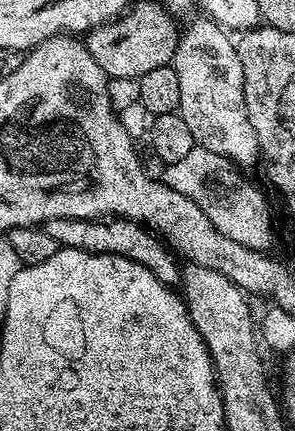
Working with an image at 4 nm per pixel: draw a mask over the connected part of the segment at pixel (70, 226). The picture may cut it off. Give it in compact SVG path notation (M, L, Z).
M65 218L62 219L61 224L48 225L46 231L56 240L60 248L68 246L90 254L116 254L128 258L149 268L149 272L153 272L153 276L157 276L157 280L161 280L163 286L174 287L180 281L181 266L176 255L146 226L131 222L127 218L110 220Z

